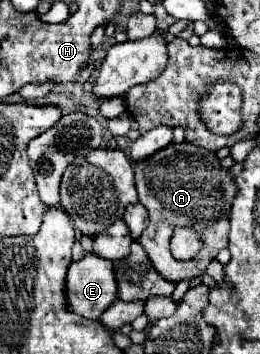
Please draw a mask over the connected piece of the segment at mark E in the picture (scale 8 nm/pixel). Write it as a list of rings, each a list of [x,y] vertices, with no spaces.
[[[88,253],[84,259],[72,263],[66,275],[66,299],[68,299],[68,311],[86,319],[98,319],[116,301],[116,279],[112,261]]]

